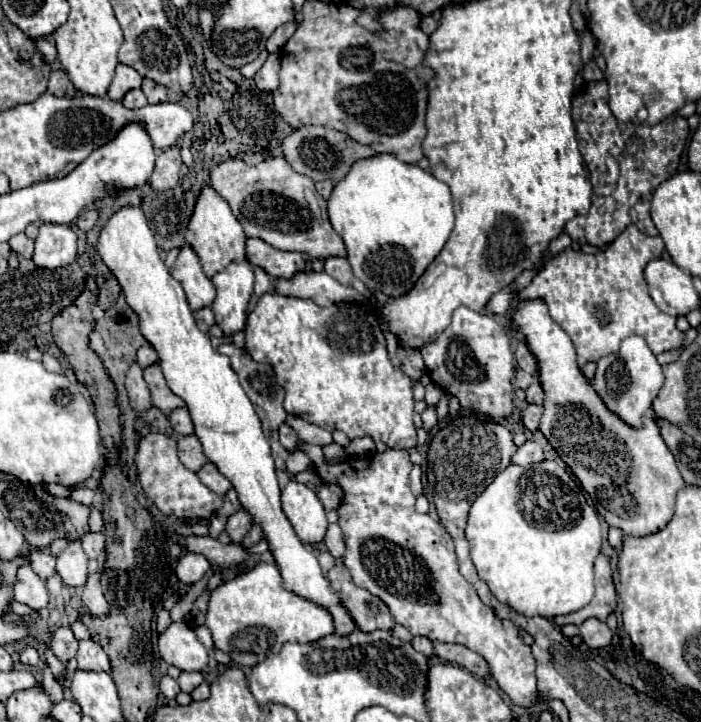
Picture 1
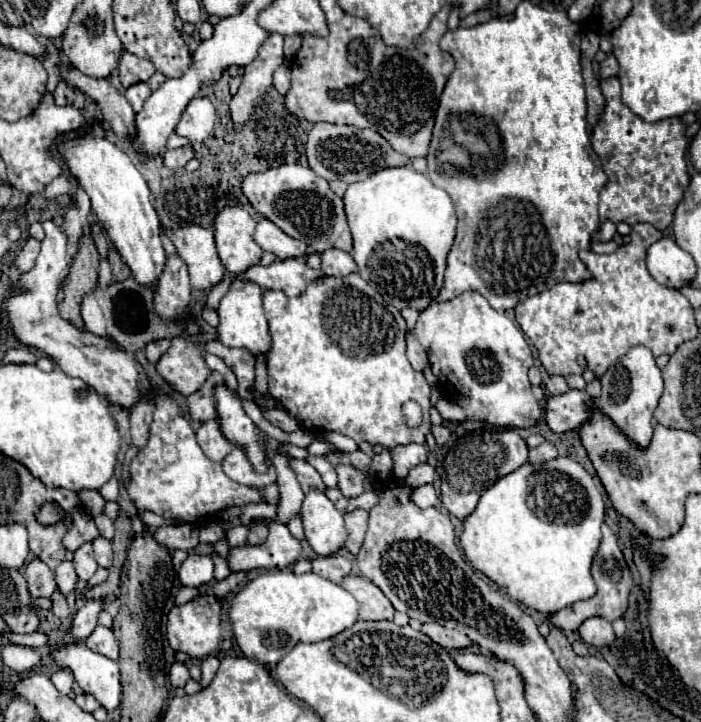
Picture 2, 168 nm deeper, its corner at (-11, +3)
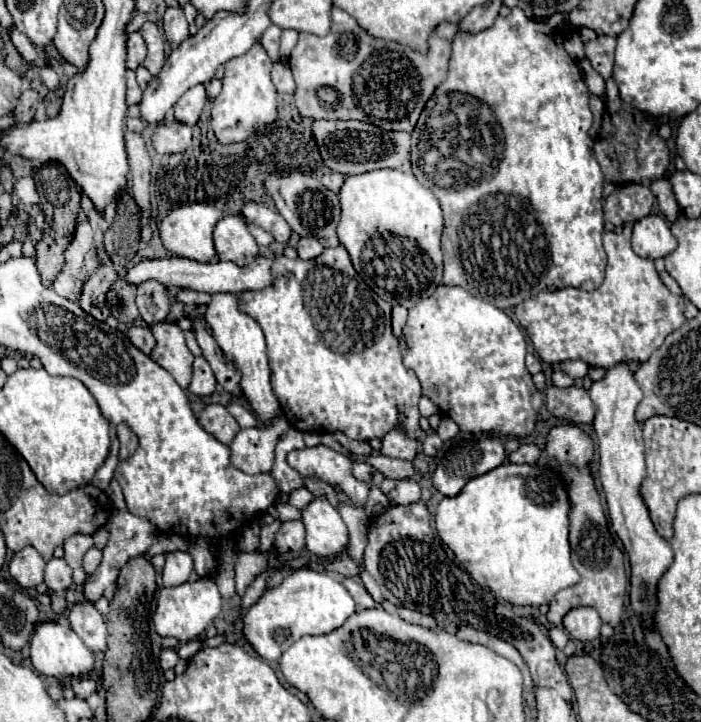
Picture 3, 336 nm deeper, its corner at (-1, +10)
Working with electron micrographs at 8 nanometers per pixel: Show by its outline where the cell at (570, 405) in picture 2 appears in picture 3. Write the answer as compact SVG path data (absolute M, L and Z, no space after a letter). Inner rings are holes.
M549 386L545 390L545 402L547 402L547 410L565 420L565 422L573 422L573 424L591 424L595 418L595 404L589 398L589 392L585 388L557 388L557 386Z

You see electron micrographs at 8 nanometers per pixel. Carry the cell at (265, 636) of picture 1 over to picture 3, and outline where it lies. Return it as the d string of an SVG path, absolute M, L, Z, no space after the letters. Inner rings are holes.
M299 568L279 586L267 590L259 598L259 602L255 602L251 608L245 610L243 630L245 630L245 638L251 642L251 646L261 658L269 662L279 662L281 654L301 636L329 634L339 626L343 626L343 622L355 610L357 604L341 582L333 580L325 572Z

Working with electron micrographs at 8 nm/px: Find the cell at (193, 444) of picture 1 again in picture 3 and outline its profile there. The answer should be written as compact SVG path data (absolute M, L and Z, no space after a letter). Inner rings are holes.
M209 404L199 416L199 424L223 444L231 444L241 430L235 418L221 404Z

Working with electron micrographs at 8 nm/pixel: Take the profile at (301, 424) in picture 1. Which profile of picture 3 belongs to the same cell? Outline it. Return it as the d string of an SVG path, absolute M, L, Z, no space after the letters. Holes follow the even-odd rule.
M335 432L335 438L337 438L343 446L347 446L353 454L369 456L369 454L373 452L373 448L369 446L369 442L363 442L363 440L351 440L351 438L347 438L347 436L345 436L345 434L341 434L341 432Z

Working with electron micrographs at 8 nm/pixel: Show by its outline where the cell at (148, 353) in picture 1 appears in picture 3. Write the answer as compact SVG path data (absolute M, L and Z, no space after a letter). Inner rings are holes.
M131 326L127 330L127 336L145 354L151 354L151 350L155 348L155 338L147 326Z

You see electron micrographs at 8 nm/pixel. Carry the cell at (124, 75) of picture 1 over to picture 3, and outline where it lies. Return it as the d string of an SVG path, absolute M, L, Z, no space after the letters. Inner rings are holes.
M131 32L127 40L127 68L135 70L145 60L145 54L147 54L147 46L141 32Z

